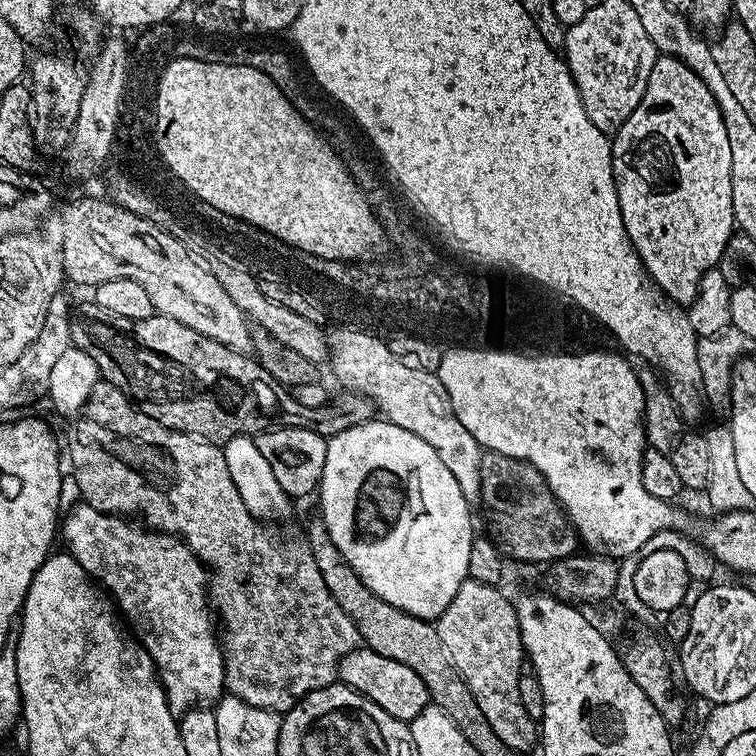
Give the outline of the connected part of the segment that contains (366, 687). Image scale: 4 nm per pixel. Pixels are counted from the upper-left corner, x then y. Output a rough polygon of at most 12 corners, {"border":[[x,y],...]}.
{"border":[[363,646],[338,680],[405,722],[430,703],[410,666]]}

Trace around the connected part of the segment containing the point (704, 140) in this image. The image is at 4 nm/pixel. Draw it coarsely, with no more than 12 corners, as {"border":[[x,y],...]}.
{"border":[[657,55],[616,129],[624,229],[677,306],[734,235],[706,82]]}

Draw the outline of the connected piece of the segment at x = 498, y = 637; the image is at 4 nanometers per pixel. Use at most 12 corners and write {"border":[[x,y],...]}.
{"border":[[464,580],[435,626],[506,746],[538,724],[518,690],[526,653],[515,603]]}

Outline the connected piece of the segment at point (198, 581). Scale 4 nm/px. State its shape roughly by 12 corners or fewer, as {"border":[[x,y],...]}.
{"border":[[76,502],[63,547],[156,663],[172,713],[215,705],[225,655],[209,569],[179,536]]}

